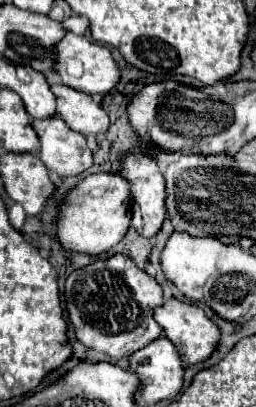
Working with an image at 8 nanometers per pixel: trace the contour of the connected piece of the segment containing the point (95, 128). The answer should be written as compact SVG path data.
M53 85L51 91L57 97L57 115L73 131L97 137L109 129L107 113L91 95L65 85Z

